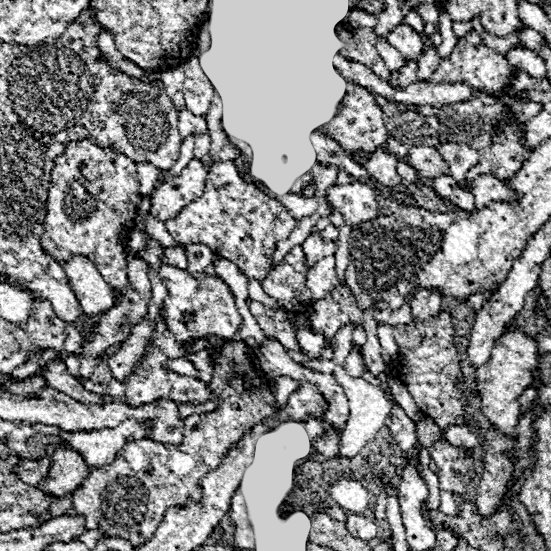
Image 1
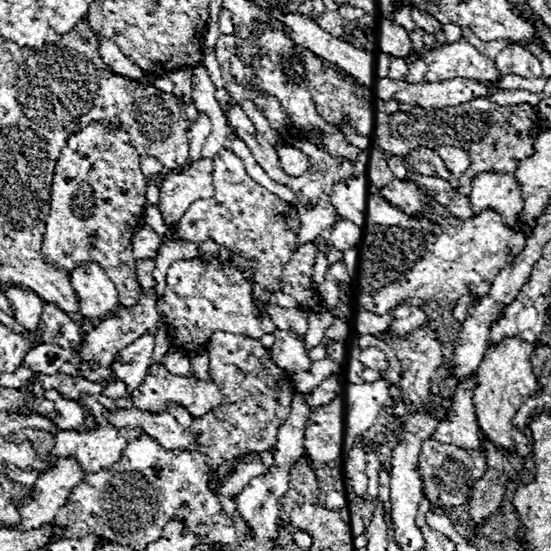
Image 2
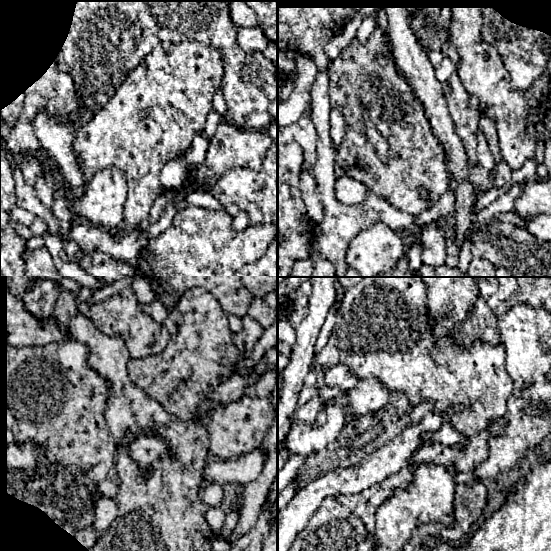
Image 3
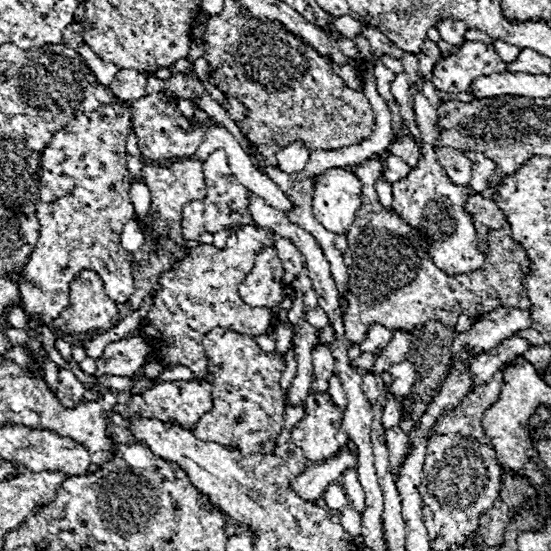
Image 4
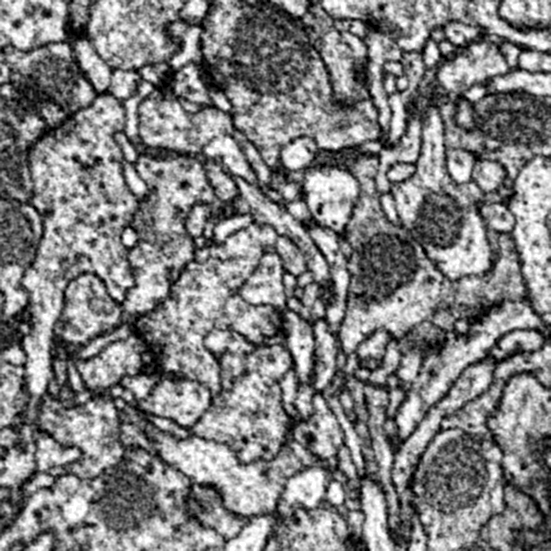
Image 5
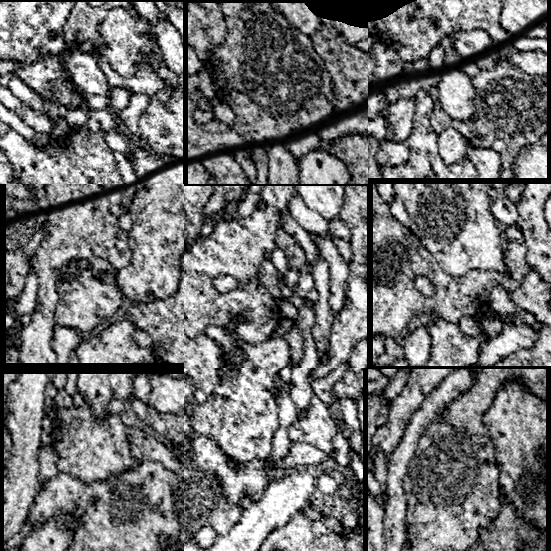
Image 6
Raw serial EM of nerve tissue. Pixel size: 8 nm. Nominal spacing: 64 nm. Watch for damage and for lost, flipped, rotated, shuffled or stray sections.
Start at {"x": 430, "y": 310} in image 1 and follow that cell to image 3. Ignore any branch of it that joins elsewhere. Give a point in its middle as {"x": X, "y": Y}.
{"x": 372, "y": 395}

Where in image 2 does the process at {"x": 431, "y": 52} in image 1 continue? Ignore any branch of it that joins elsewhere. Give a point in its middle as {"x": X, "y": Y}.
{"x": 418, "y": 68}

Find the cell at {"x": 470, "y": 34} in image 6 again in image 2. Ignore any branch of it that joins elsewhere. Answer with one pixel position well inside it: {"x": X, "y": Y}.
{"x": 424, "y": 20}

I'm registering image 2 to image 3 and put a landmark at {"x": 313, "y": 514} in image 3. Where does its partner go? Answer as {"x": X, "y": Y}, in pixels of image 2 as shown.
{"x": 419, "y": 460}

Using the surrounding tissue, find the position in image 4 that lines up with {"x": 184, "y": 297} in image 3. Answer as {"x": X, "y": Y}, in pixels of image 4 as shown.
{"x": 203, "y": 346}

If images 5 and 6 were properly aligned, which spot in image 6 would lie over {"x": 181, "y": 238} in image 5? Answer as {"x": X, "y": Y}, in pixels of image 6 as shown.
{"x": 182, "y": 223}

